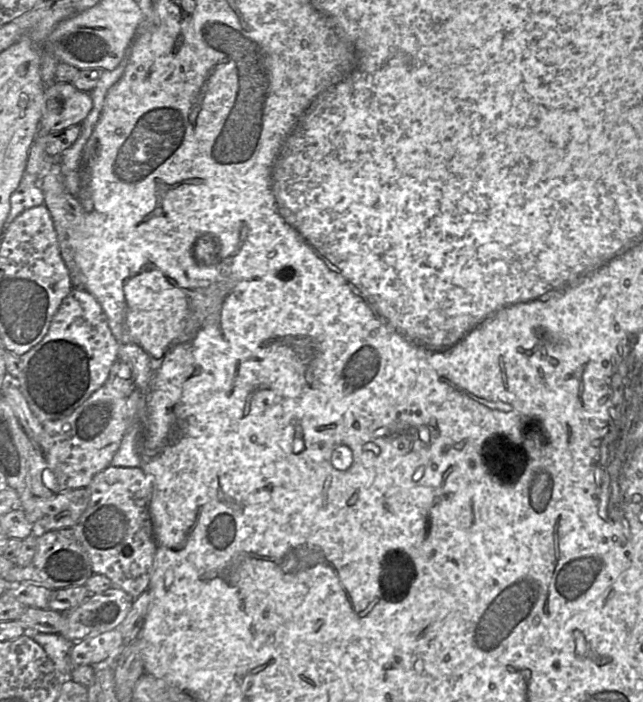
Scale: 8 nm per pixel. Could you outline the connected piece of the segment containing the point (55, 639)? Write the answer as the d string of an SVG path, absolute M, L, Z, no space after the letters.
M27 628L24 634L31 637L45 650L54 663L61 685L67 679L71 679L70 672L73 667L69 660L69 652L74 642L65 639L60 634L41 633Z

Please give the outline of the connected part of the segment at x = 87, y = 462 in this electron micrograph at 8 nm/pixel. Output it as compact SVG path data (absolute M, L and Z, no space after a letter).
M102 386L69 416L42 424L40 448L53 473L59 493L88 488L93 477L110 466L129 428L127 398Z

